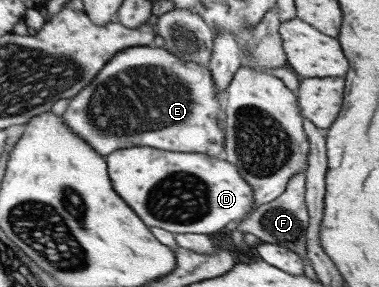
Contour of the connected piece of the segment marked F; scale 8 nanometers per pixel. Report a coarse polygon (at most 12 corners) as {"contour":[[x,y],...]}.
{"contour":[[306,172],[236,227],[306,263]]}

